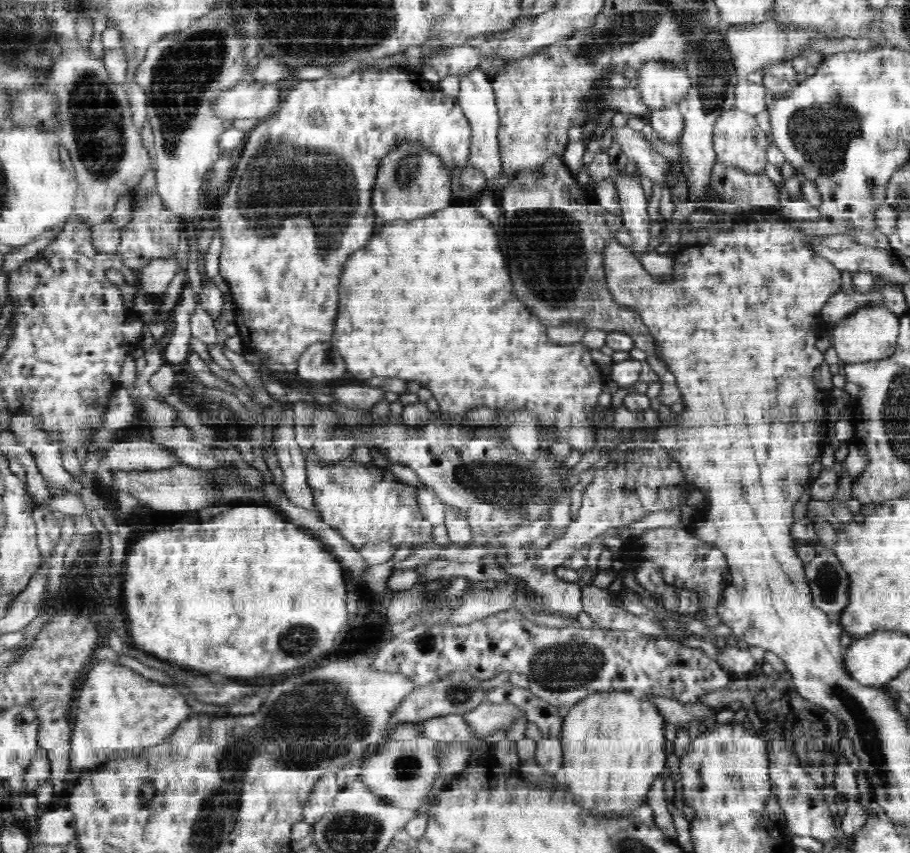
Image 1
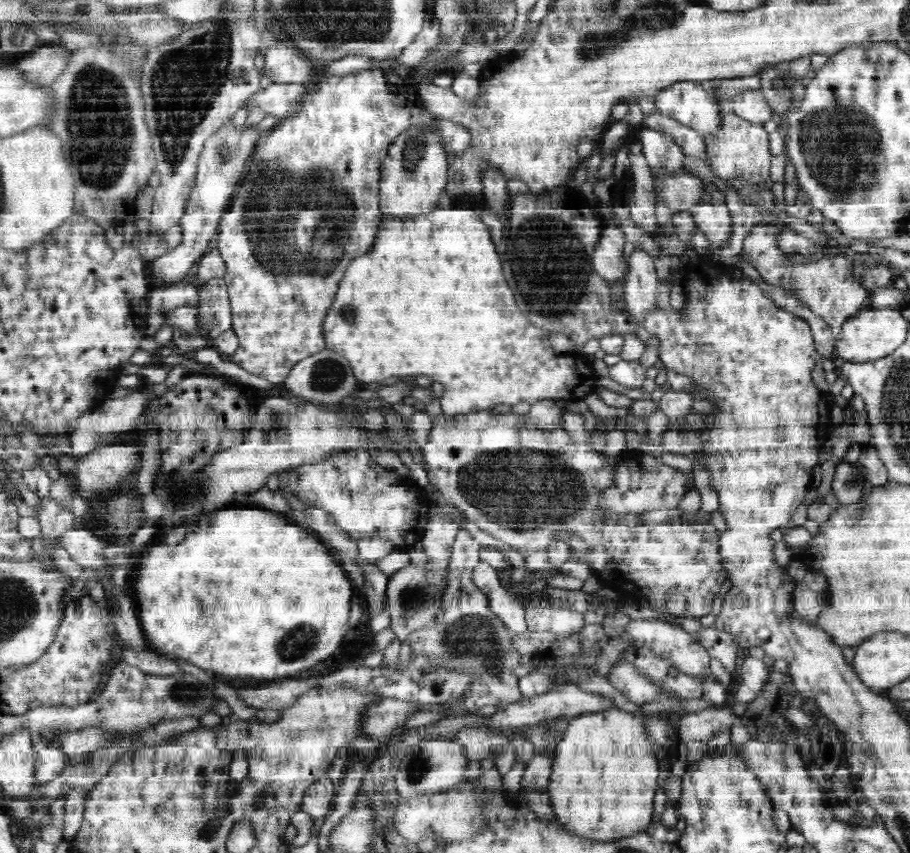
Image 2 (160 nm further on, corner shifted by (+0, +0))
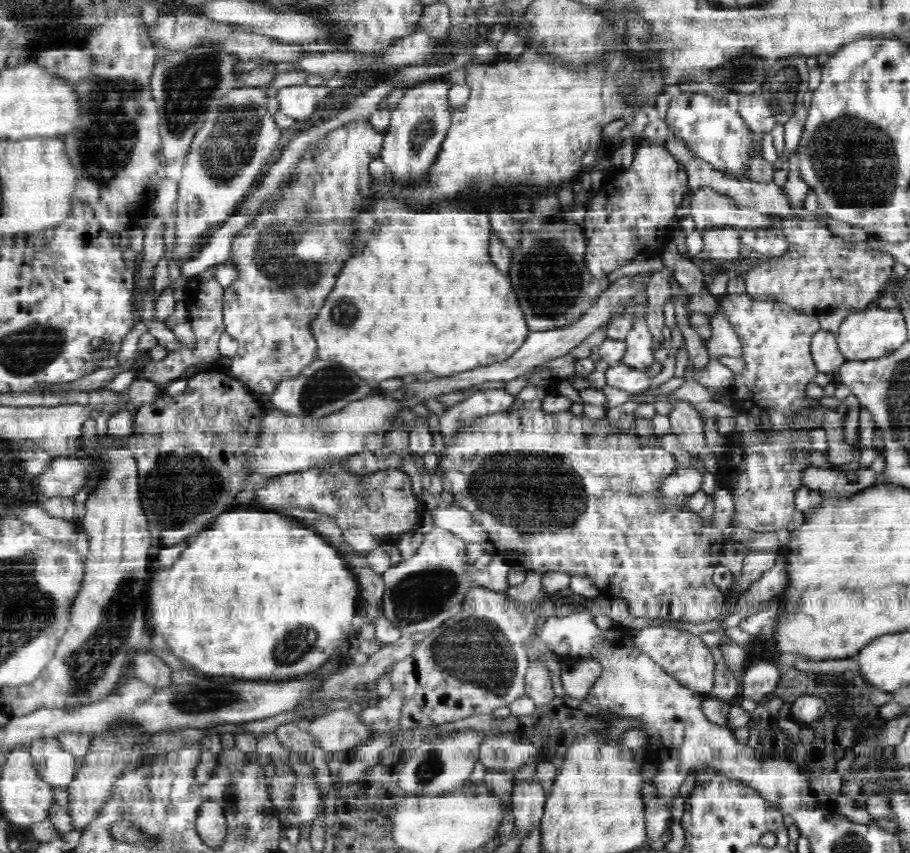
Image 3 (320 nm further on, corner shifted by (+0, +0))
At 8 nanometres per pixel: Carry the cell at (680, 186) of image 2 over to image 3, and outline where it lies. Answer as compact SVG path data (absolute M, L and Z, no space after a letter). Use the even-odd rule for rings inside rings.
M701 187L698 191L690 191L689 188L686 199L691 206L691 216L698 234L704 234L716 226L732 226L738 230L769 230L775 226L768 215L737 205L709 187Z

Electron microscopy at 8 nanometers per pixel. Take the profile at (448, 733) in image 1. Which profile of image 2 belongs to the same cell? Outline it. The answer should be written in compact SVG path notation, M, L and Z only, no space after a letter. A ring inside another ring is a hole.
M464 726L456 732L453 740L464 746L468 760L476 761L494 758L500 753L502 746L508 744L510 739L510 735L494 733L489 729Z

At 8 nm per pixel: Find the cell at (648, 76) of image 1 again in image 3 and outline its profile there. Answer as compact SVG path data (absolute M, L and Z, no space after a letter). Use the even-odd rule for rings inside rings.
M699 92L675 93L667 109L666 122L669 132L681 138L692 155L710 163L714 170L741 180L744 179L753 146L750 144L752 130L738 113L738 107L736 96L716 100Z

